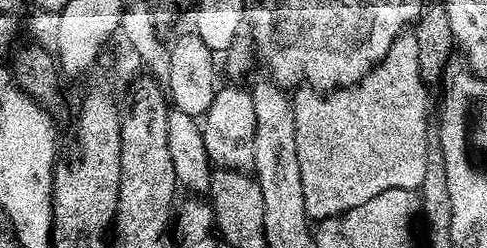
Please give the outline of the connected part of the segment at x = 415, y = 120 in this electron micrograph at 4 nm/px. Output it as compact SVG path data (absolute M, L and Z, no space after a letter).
M402 33L391 45L387 57L381 60L372 71L369 71L358 83L352 87L339 87L328 93L318 93L312 89L301 89L293 95L293 120L295 121L295 149L299 153L299 173L303 181L303 201L305 211L310 220L320 221L330 219L333 215L341 215L347 209L355 209L355 205L363 205L363 201L371 201L371 197L379 197L379 193L387 193L387 189L407 189L417 191L420 188L423 177L427 173L427 153L431 136L429 136L429 95L427 85L421 80L419 69L419 45L417 36L413 33Z

